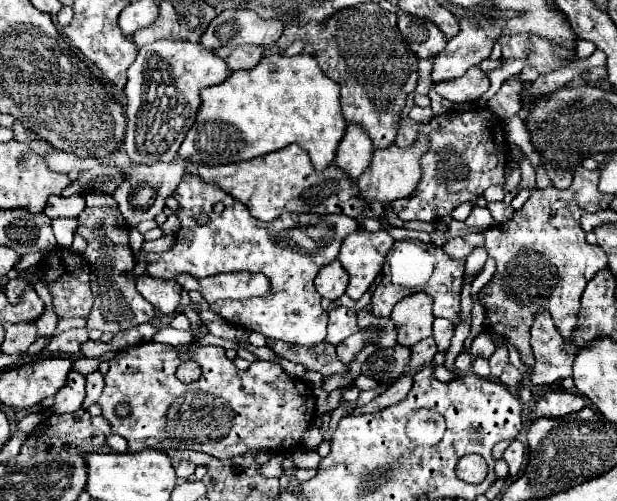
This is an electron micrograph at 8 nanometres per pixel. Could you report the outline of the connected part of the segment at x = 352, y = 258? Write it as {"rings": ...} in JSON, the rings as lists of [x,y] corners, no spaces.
{"rings":[[[357,231],[345,237],[337,259],[349,275],[347,295],[363,295],[371,287],[391,245],[393,239],[385,231]]]}

